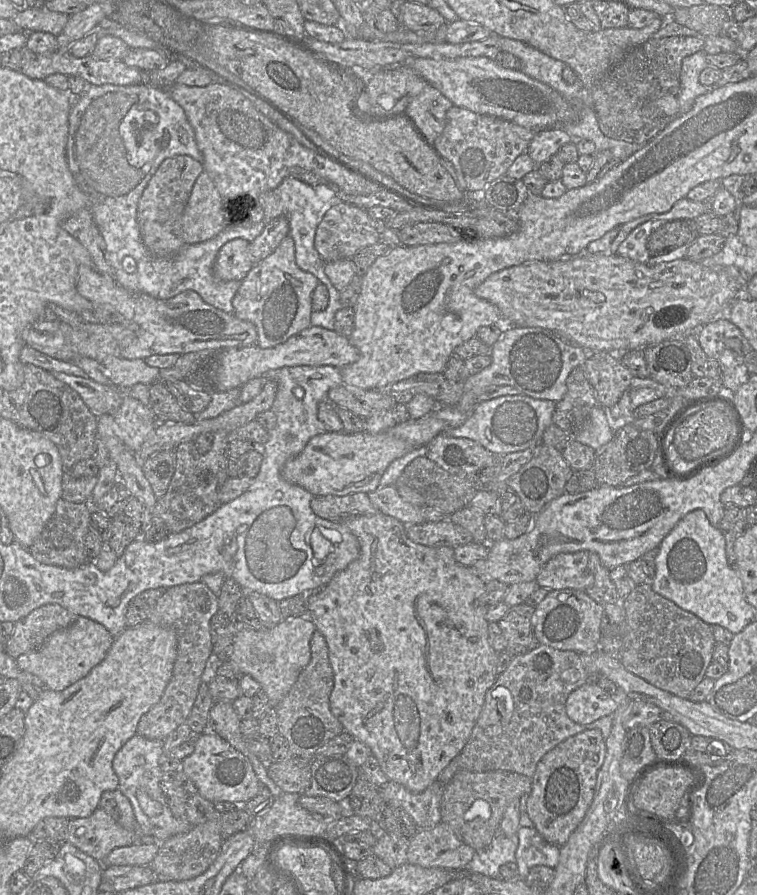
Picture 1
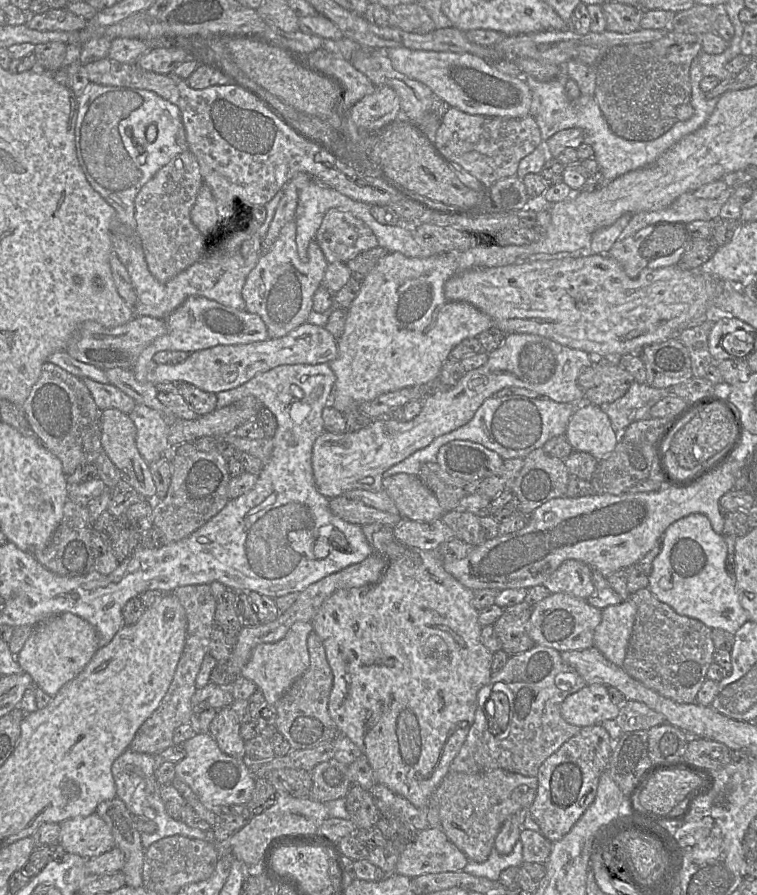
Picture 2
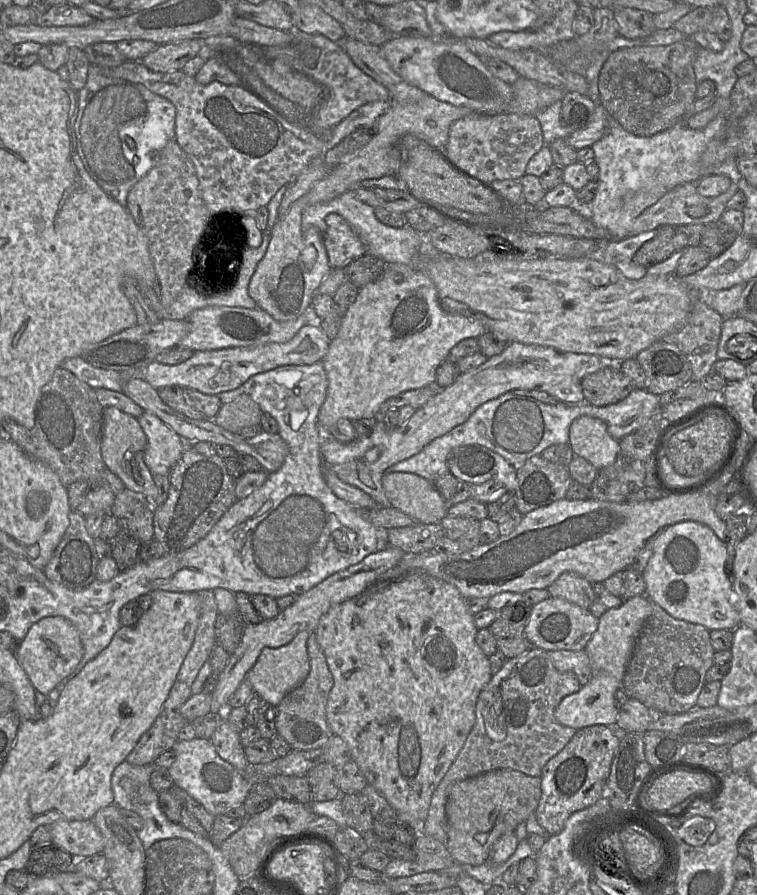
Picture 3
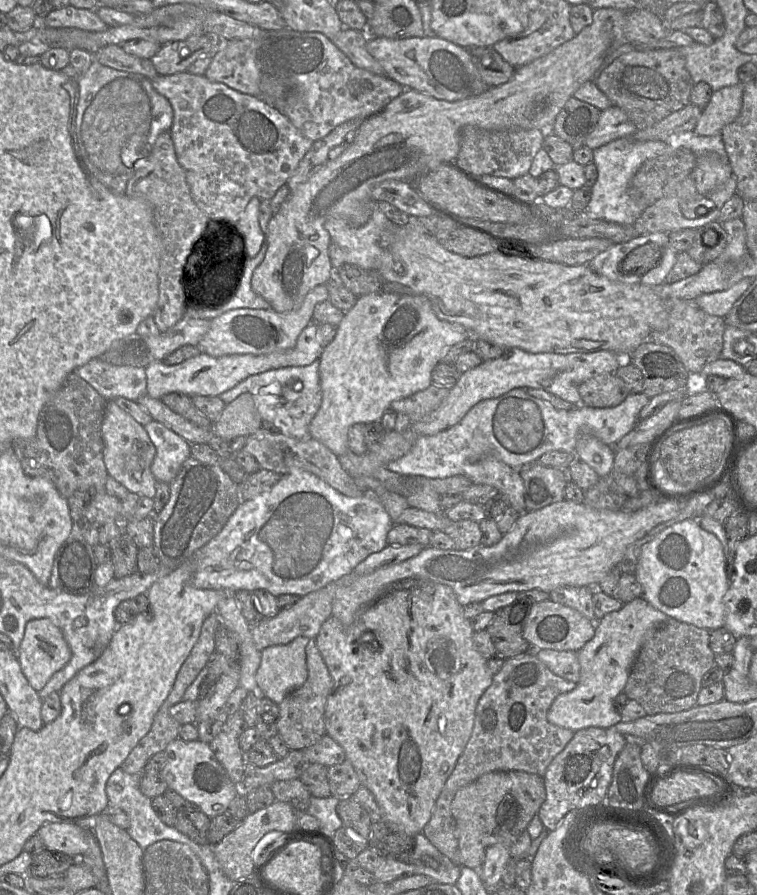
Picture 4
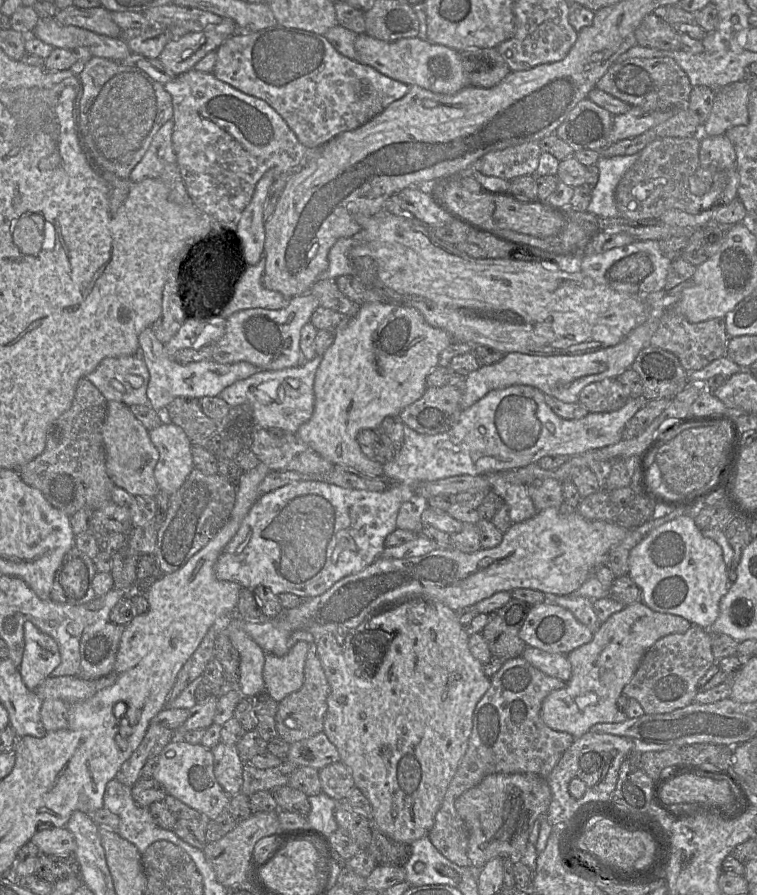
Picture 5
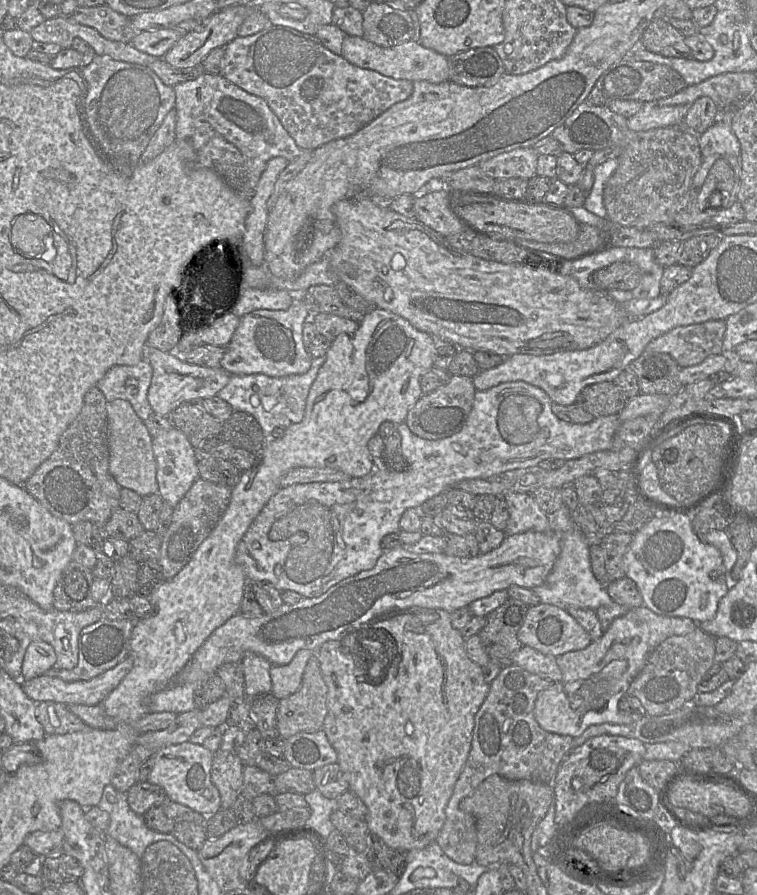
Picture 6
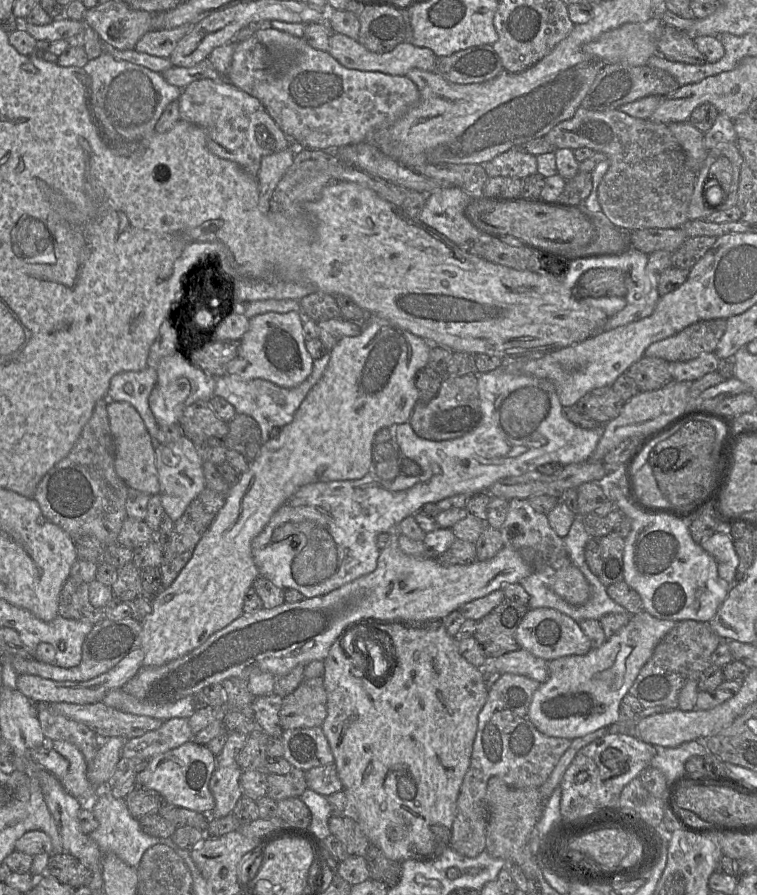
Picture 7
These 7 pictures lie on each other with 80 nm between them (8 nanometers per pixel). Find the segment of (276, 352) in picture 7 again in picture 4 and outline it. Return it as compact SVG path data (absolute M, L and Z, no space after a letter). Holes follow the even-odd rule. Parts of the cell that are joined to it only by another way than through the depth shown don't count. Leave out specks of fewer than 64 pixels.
M320 284L312 289L304 298L302 304L295 310L278 313L273 309L237 308L229 310L211 320L207 333L198 344L201 352L213 357L232 354L264 355L272 352L291 349L296 345L302 330L313 322L315 306L328 300L326 284Z

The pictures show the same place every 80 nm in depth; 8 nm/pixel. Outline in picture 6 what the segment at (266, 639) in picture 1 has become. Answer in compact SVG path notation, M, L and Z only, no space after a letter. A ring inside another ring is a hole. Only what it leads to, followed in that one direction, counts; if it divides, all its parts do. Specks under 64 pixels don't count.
M299 650L290 663L272 665L269 673L272 682L271 694L281 700L295 693L302 684L303 673L309 659L314 655L310 650Z

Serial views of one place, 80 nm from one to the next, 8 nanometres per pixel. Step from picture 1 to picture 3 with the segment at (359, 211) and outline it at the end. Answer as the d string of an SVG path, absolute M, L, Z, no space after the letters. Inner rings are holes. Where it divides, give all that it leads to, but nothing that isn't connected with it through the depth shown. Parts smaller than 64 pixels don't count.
M329 213L325 223L327 227L322 234L323 243L332 269L344 268L366 253L358 235L341 215Z

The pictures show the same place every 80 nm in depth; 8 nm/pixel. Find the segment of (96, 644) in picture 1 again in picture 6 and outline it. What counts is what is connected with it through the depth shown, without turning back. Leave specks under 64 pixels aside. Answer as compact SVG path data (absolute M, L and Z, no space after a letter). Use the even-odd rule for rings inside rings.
M44 641L29 644L22 664L21 681L30 680L45 674L56 663L54 648Z

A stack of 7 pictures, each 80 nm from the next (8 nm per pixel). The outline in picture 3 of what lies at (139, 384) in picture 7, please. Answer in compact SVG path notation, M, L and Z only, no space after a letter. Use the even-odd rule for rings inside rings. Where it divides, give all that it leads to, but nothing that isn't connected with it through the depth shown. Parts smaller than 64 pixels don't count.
M81 357L68 358L62 362L60 367L72 372L78 379L94 389L105 388L122 392L124 384L129 378L145 379L144 369L106 370L90 365Z

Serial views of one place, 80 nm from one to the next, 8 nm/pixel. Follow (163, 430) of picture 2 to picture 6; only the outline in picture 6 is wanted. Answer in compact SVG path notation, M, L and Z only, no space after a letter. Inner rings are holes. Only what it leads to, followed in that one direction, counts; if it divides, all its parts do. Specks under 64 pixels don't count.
M176 427L153 437L152 446L157 462L158 494L175 507L200 477L195 448Z

